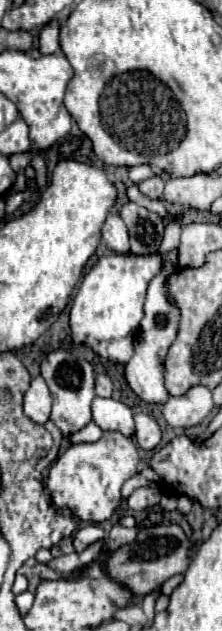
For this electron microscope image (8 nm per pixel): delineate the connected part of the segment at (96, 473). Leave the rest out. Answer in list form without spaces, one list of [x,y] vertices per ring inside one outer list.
[[[106,431],[102,435],[100,441],[96,443],[78,443],[78,445],[70,445],[50,467],[50,475],[48,475],[48,481],[46,481],[46,487],[50,491],[50,497],[52,497],[52,503],[58,507],[58,509],[72,509],[74,515],[82,521],[106,521],[114,515],[114,509],[120,505],[122,497],[120,497],[120,489],[122,489],[122,483],[132,477],[140,467],[140,455],[138,455],[138,449],[134,445],[134,441],[130,437],[124,437],[122,433],[118,431]]]

